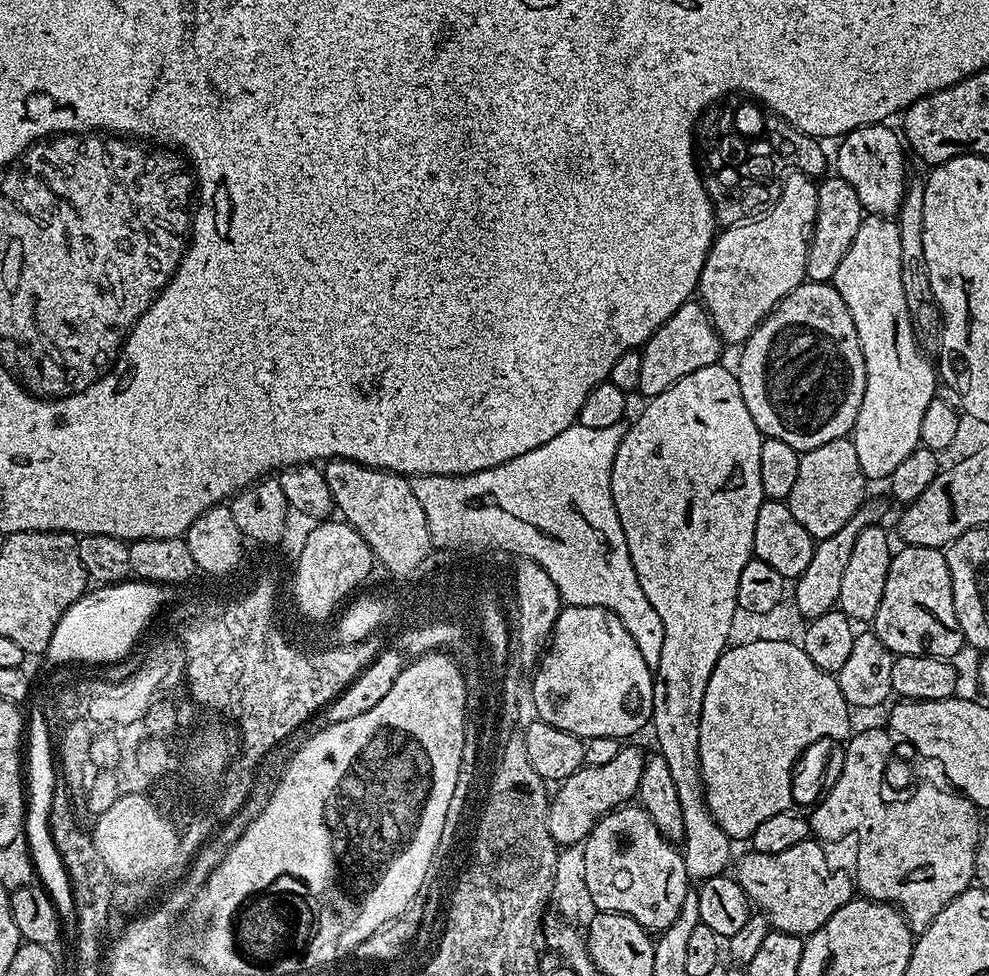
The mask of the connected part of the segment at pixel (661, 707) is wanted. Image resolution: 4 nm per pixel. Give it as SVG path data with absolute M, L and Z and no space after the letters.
M717 362L702 366L702 370L678 378L674 386L651 397L640 417L628 424L628 433L618 446L612 467L612 497L626 534L632 571L664 627L662 658L658 658L652 682L654 706L650 728L656 731L658 755L666 758L678 789L684 827L682 855L686 874L692 882L721 875L734 856L733 841L718 826L704 800L698 754L700 711L706 682L710 682L718 658L730 644L728 635L737 608L738 578L746 562L753 559L754 522L766 498L758 470L762 437L758 426L754 426L754 418L750 418L750 410L746 410L746 402L742 402L735 371L722 365Z

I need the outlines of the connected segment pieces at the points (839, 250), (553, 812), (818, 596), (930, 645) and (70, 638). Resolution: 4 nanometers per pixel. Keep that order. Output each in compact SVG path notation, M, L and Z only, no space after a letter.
M835 174L819 181L816 197L818 210L812 238L808 241L806 277L812 282L828 282L834 270L838 270L838 262L842 262L846 250L850 250L850 242L854 242L854 234L858 234L858 226L862 226L866 213L862 202L858 202L858 194L854 194L854 189L850 187L850 182Z
M622 746L618 754L606 766L590 766L585 764L570 778L559 781L556 797L553 795L548 802L546 819L548 833L557 846L576 844L588 839L596 821L601 816L615 812L617 808L629 803L638 793L638 782L642 782L642 766L645 753L636 748Z
M876 498L865 499L858 511L851 516L835 534L830 534L829 538L824 538L815 543L814 554L811 555L810 565L807 566L803 574L795 581L794 597L792 602L803 619L809 620L820 617L822 614L831 611L840 599L843 571L846 570L847 563L850 562L851 551L854 550L855 539L862 530L870 525L880 524L886 512L884 501Z
M904 546L893 555L890 562L890 570L886 574L886 586L882 589L882 602L878 605L878 614L874 621L874 631L876 637L883 642L888 651L896 656L939 656L941 658L956 658L960 652L960 648L965 647L964 635L962 630L958 626L958 618L954 614L954 594L952 593L952 587L950 586L950 570L946 566L946 558L943 551L938 548L913 548L911 546Z
M135 578L85 591L58 620L46 658L54 664L112 664L124 659L167 600L167 592L163 585Z

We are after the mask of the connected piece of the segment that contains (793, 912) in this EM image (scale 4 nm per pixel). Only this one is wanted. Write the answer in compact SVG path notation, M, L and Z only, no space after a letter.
M809 838L798 842L798 846L790 846L790 850L781 850L778 854L762 854L748 850L745 851L745 856L735 857L734 879L742 886L742 890L753 905L767 916L769 925L775 931L807 938L811 932L818 930L828 921L830 914L834 914L834 910L842 910L846 902L854 899L853 877L849 873L847 876L844 872L832 873L824 848L825 845L821 841Z

